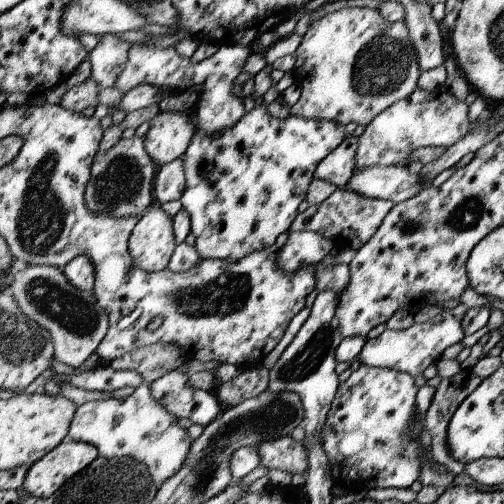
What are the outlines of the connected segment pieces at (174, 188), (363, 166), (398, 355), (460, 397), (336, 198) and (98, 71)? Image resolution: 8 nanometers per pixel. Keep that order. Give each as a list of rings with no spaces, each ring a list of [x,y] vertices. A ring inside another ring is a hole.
[[[181,157],[160,168],[155,181],[155,198],[158,204],[178,201],[185,188],[185,173]]]
[[[446,86],[438,87],[432,92],[417,87],[410,97],[401,99],[380,112],[380,115],[377,115],[372,123],[366,126],[362,136],[357,138],[355,170],[364,171],[371,167],[407,166],[410,163],[408,158],[420,148],[443,147],[447,150],[472,129],[472,123],[468,119],[468,110],[467,105],[459,104],[458,100],[448,93]]]
[[[444,310],[422,324],[412,324],[407,330],[385,330],[376,339],[368,339],[360,352],[360,361],[368,367],[393,369],[410,374],[412,379],[423,374],[426,368],[436,363],[446,348],[461,343],[467,335],[461,321],[452,310]]]
[[[472,368],[461,369],[454,377],[444,378],[442,382],[440,382],[432,403],[430,404],[430,408],[428,408],[428,412],[426,412],[426,418],[424,418],[424,421],[426,421],[426,430],[428,430],[432,437],[432,440],[430,440],[430,456],[432,456],[440,466],[443,466],[456,476],[463,474],[464,464],[456,461],[449,452],[447,433],[448,426],[456,410],[460,407],[460,404],[483,382],[483,380],[472,373],[471,369]]]
[[[346,188],[337,189],[329,198],[324,200],[322,205],[310,205],[303,214],[299,214],[295,223],[291,225],[290,230],[295,232],[313,231],[319,233],[321,236],[326,237],[327,240],[334,242],[334,248],[337,252],[350,251],[351,249],[358,251],[365,243],[368,243],[368,240],[372,238],[375,231],[380,227],[380,224],[383,224],[384,218],[386,218],[393,206],[394,204],[390,201],[370,199]]]
[[[111,33],[102,35],[98,45],[89,53],[88,60],[92,63],[91,79],[99,89],[112,87],[127,62],[127,53],[131,44],[120,40]]]

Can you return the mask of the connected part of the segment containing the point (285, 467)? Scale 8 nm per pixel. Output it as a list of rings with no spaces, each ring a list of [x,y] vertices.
[[[290,435],[261,443],[256,449],[261,455],[262,465],[267,469],[284,471],[292,476],[308,471],[305,445],[293,440]]]

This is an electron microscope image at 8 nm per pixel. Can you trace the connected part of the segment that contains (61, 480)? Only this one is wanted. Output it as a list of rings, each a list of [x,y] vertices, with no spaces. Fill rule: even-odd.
[[[64,440],[55,451],[48,452],[38,463],[32,465],[25,475],[23,489],[31,496],[38,499],[46,499],[55,495],[68,480],[79,475],[84,468],[89,467],[99,458],[99,450],[92,444],[79,441]]]

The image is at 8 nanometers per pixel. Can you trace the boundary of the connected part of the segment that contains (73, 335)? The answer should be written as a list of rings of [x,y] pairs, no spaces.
[[[30,265],[15,274],[11,294],[23,314],[47,329],[54,338],[55,360],[74,369],[88,364],[110,331],[110,317],[92,291],[75,288],[57,267]]]

